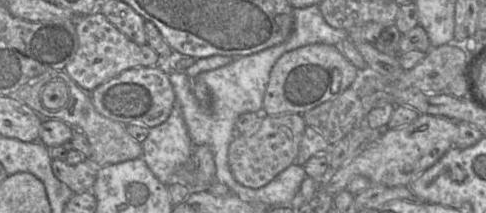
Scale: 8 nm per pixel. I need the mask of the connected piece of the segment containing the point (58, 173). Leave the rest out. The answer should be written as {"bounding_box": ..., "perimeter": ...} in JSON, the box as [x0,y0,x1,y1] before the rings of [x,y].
{"bounding_box":[51,159,97,194],"perimeter":[[[53,159],[51,167],[54,175],[65,183],[74,194],[92,191],[96,182],[97,169],[89,160],[70,165],[66,161]]]}

